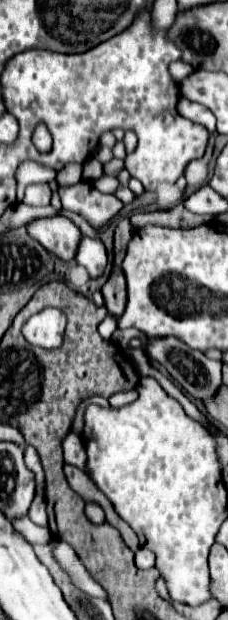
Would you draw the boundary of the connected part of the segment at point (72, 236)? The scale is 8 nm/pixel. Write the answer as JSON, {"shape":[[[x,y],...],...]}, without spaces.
{"shape":[[[47,217],[47,219],[37,219],[27,227],[29,235],[37,239],[49,253],[63,261],[73,261],[75,251],[79,249],[81,243],[81,231],[79,227],[65,219],[65,217]]]}

